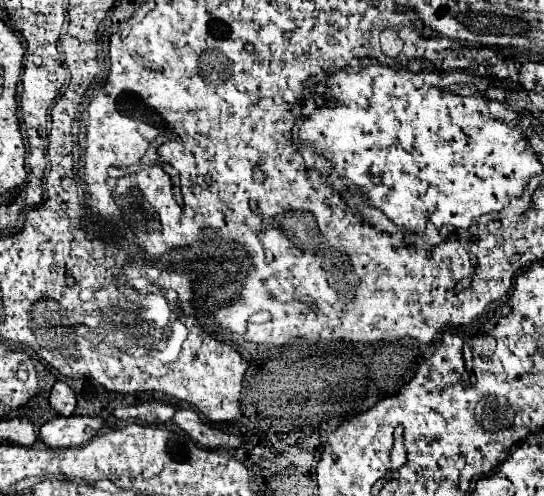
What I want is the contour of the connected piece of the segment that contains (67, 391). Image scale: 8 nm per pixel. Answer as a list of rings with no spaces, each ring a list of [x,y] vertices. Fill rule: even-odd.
[[[55,382],[51,396],[49,396],[51,408],[55,408],[63,416],[71,416],[75,410],[75,392],[65,382]]]

